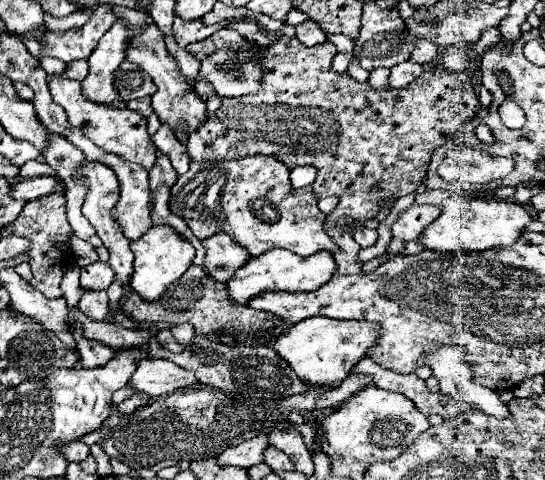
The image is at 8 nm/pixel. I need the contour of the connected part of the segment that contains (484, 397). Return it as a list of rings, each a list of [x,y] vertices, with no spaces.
[[[443,345],[438,349],[428,352],[426,364],[432,369],[433,376],[438,378],[438,382],[440,382],[440,392],[450,394],[450,396],[454,396],[456,400],[464,400],[471,408],[480,408],[482,412],[486,412],[486,414],[490,414],[490,416],[506,418],[506,416],[508,416],[508,408],[504,406],[504,402],[500,402],[499,391],[490,390],[490,388],[482,386],[482,384],[476,384],[470,374],[462,374],[462,372],[470,372],[470,370],[472,370],[472,366],[470,366],[470,362],[466,360],[465,356],[465,350],[458,345]]]

